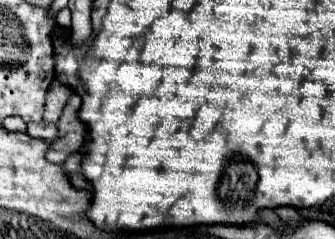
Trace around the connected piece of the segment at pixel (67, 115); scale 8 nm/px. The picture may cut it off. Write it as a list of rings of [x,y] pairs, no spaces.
[[[72,94],[62,110],[60,120],[56,122],[58,138],[54,138],[54,142],[50,144],[50,148],[46,152],[46,158],[54,164],[62,164],[68,154],[80,150],[80,144],[86,138],[86,126],[82,126],[82,122],[78,120],[80,102],[82,102],[80,96]]]

